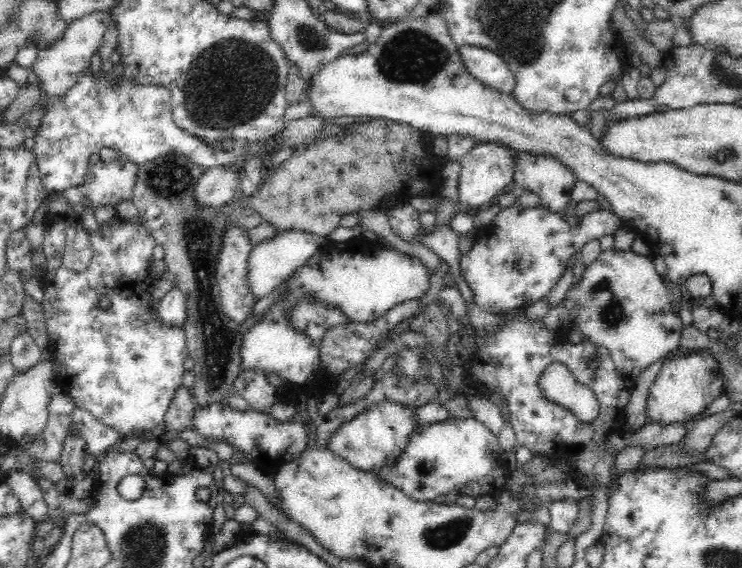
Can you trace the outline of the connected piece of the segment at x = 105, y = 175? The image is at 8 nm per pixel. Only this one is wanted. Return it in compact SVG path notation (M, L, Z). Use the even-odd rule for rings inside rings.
M124 158L123 161L103 161L92 165L86 176L84 184L80 187L71 187L66 191L54 191L53 196L62 197L71 204L81 204L82 198L85 195L89 196L94 209L104 204L116 205L120 200L130 200L132 196L132 188L136 182L136 172L138 172L138 165L132 161Z

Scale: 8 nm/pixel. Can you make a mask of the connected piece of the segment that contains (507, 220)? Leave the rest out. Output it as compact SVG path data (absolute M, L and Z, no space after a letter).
M516 204L502 208L492 223L476 229L476 244L467 254L461 256L461 273L473 293L473 302L490 314L531 307L554 290L573 254L578 253L588 241L605 234L614 235L624 225L626 224L616 214L603 209L586 214L578 224L572 226L559 213L552 213L541 206L523 208Z

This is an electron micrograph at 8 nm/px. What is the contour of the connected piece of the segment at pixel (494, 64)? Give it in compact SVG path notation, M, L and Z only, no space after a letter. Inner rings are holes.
M468 45L459 47L459 53L468 73L472 74L475 80L501 94L513 94L516 76L508 69L501 56L490 49Z

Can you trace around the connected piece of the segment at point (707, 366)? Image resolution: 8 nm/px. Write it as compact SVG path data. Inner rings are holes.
M680 346L676 352L664 358L646 404L648 422L685 424L694 414L702 412L718 396L725 394L725 379L717 360L704 349L686 349Z

